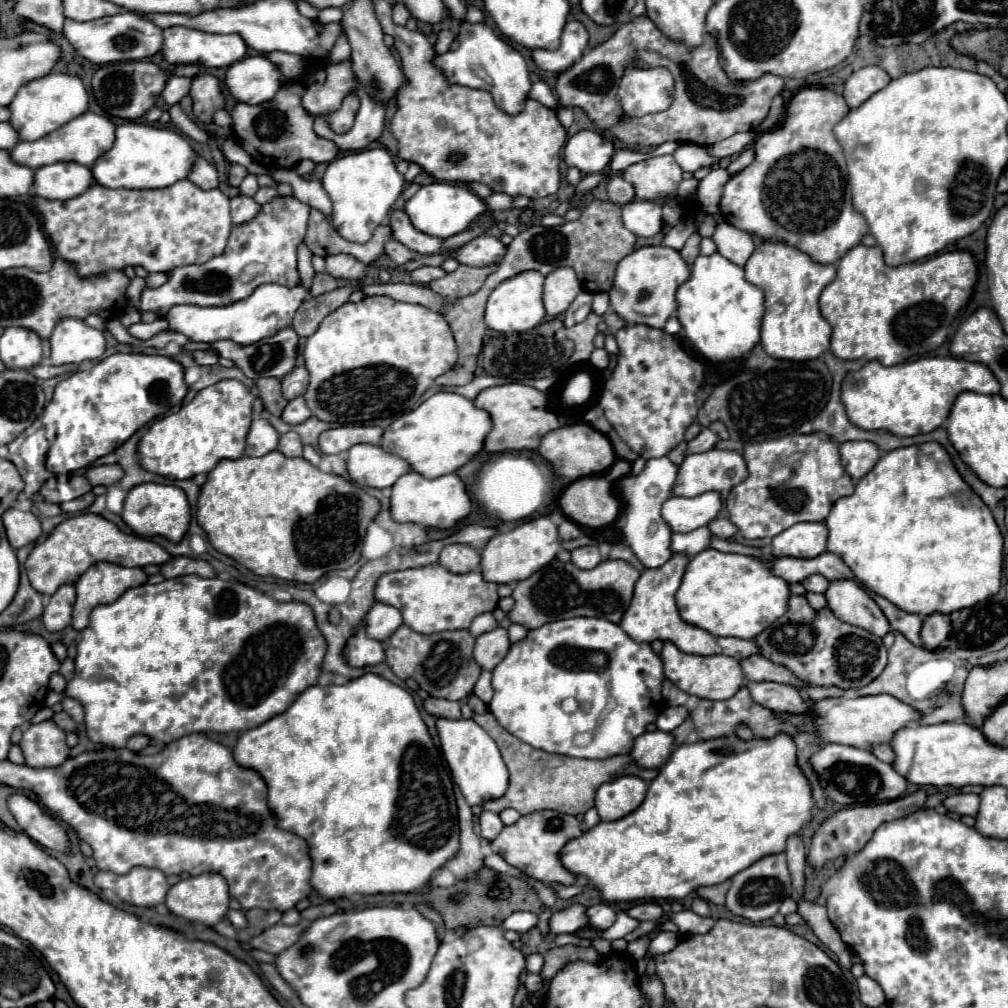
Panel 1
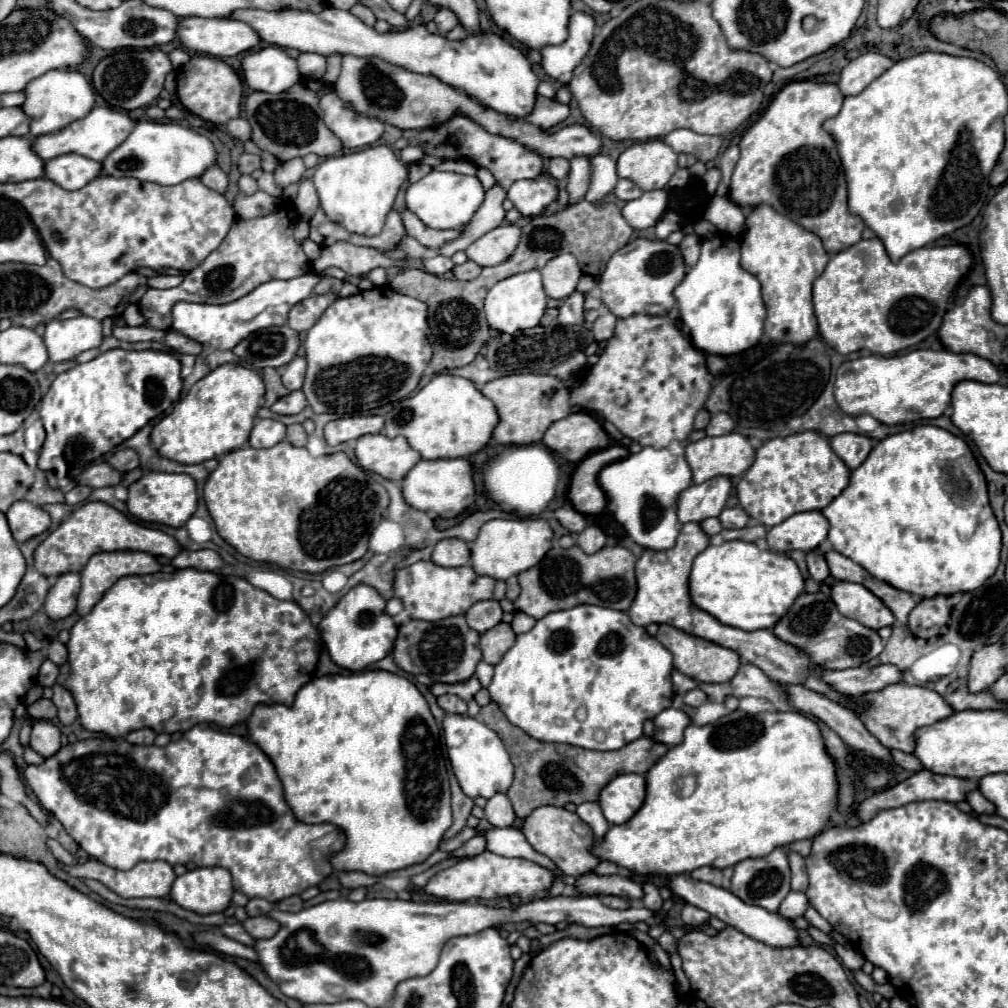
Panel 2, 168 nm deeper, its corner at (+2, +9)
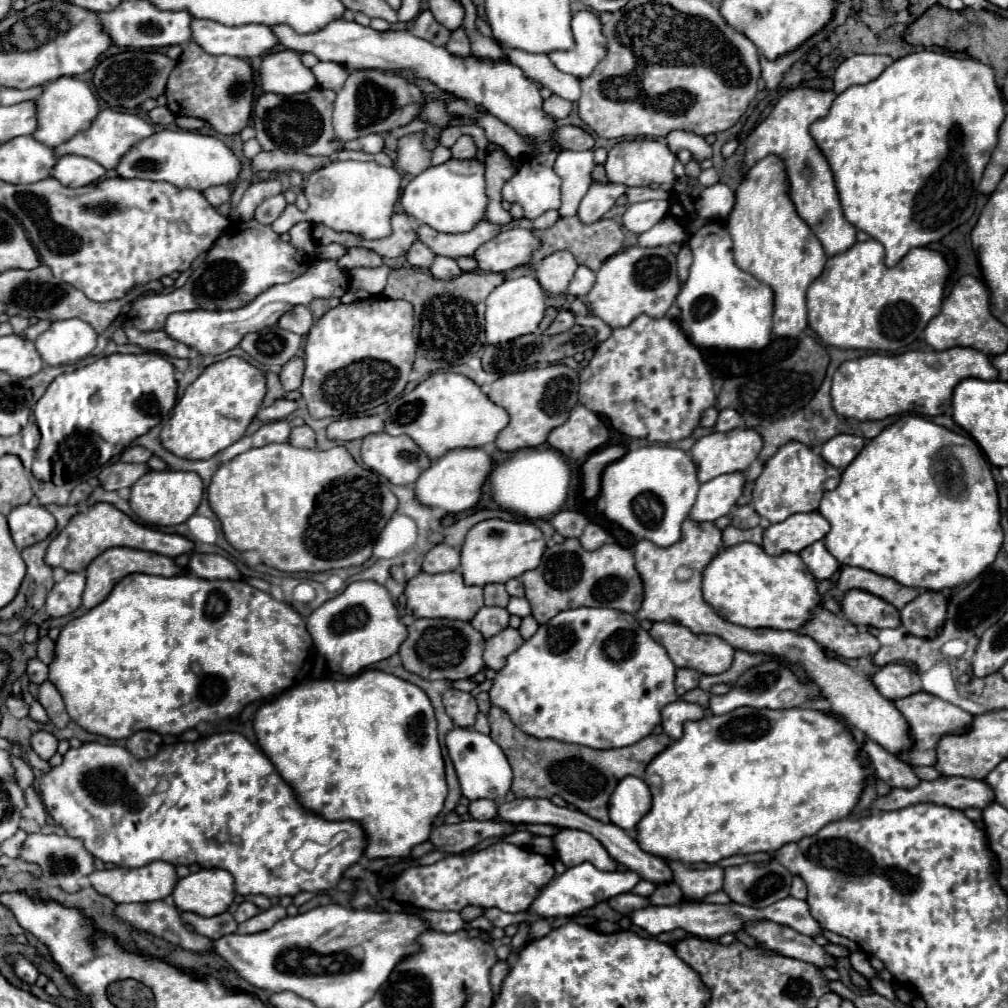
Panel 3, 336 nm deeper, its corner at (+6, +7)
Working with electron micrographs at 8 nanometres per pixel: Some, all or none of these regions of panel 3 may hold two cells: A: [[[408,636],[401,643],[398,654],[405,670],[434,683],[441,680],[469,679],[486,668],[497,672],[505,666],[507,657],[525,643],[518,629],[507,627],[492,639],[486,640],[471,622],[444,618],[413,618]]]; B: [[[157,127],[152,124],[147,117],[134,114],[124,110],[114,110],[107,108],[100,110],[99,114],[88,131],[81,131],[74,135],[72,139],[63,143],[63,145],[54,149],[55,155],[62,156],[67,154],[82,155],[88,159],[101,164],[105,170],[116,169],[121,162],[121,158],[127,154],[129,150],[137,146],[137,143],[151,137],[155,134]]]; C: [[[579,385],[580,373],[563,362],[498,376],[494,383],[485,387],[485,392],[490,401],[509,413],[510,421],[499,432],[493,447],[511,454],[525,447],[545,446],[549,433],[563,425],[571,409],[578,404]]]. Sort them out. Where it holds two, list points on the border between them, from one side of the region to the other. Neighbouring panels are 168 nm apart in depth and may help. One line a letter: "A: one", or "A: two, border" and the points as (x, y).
A: two, border (486, 640), (482, 652), (482, 661), (486, 667)
B: one
C: one

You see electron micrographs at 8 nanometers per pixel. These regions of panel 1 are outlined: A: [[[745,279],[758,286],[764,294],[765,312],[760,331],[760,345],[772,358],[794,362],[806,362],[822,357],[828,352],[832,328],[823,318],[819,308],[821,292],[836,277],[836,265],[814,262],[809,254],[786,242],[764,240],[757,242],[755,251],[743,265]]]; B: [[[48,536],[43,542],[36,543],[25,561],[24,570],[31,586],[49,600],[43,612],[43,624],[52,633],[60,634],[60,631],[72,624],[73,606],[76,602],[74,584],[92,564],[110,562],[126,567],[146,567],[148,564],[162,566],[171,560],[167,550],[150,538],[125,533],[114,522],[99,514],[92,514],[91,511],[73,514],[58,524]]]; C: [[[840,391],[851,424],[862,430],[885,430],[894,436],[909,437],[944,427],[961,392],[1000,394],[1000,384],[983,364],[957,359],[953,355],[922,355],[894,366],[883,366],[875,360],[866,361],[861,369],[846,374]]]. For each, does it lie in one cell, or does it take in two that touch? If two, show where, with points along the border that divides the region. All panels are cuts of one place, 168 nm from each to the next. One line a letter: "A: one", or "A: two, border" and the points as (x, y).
A: one
B: two, border (73, 585), (71, 583), (64, 583), (47, 598)
C: one

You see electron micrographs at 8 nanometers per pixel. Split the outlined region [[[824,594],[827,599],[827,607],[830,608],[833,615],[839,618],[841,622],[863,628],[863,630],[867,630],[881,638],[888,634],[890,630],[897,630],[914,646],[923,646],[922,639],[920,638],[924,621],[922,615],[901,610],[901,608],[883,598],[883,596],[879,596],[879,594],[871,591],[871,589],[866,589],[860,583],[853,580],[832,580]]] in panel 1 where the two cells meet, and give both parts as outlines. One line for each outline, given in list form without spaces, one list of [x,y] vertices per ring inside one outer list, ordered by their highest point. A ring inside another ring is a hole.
[[[832,580],[824,594],[827,607],[841,622],[863,628],[881,638],[892,630],[880,606],[860,583]]]
[[[866,589],[866,591],[882,609],[889,625],[891,625],[892,631],[897,630],[897,632],[903,634],[904,638],[909,640],[914,646],[923,646],[922,639],[920,638],[924,621],[922,615],[905,612],[905,610],[901,610],[901,608],[892,604],[883,596],[879,596],[879,594],[871,591],[871,589]]]

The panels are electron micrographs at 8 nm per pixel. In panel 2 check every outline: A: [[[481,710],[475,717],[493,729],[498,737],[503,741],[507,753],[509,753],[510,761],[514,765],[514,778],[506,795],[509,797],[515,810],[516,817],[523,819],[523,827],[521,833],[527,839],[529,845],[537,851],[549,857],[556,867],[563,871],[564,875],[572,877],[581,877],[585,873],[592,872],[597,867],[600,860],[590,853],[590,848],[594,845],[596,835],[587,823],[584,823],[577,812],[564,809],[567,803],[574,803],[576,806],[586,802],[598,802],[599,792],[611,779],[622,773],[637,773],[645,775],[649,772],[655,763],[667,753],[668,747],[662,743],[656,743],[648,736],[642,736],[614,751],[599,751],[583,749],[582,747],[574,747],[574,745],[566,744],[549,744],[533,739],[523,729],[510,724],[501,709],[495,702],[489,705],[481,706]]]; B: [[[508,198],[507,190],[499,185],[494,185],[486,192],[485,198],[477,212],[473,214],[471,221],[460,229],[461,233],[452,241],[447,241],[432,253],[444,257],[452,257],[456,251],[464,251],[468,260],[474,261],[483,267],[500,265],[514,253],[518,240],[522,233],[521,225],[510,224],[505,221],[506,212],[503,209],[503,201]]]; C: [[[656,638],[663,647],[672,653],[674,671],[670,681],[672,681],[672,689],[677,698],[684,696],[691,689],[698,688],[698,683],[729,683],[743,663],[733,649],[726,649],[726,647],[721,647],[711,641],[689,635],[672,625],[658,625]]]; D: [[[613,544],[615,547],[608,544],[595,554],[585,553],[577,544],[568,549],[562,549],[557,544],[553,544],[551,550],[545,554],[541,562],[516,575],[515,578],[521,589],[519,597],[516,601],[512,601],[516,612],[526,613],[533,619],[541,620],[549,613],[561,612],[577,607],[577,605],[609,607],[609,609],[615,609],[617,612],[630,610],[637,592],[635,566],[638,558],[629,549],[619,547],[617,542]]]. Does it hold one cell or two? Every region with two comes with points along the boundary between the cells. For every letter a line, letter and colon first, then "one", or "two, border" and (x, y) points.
A: two, border (562, 807), (553, 805), (538, 806), (522, 818)
B: two, border (505, 221), (479, 236), (464, 252)
C: two, border (674, 670), (679, 670), (698, 682)
D: one

